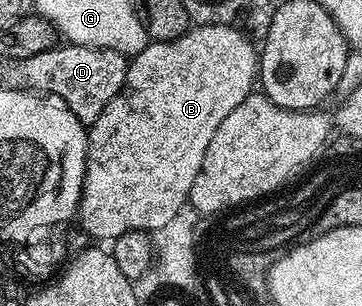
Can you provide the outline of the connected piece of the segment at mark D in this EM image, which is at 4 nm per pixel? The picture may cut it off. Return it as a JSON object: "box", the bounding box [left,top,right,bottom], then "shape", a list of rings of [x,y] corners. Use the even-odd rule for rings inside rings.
{"box":[16,45,129,125],"shape":[[[54,45],[49,51],[20,60],[16,67],[16,82],[22,88],[58,95],[81,123],[92,125],[99,113],[103,113],[110,101],[125,88],[129,59],[104,45]]]}

